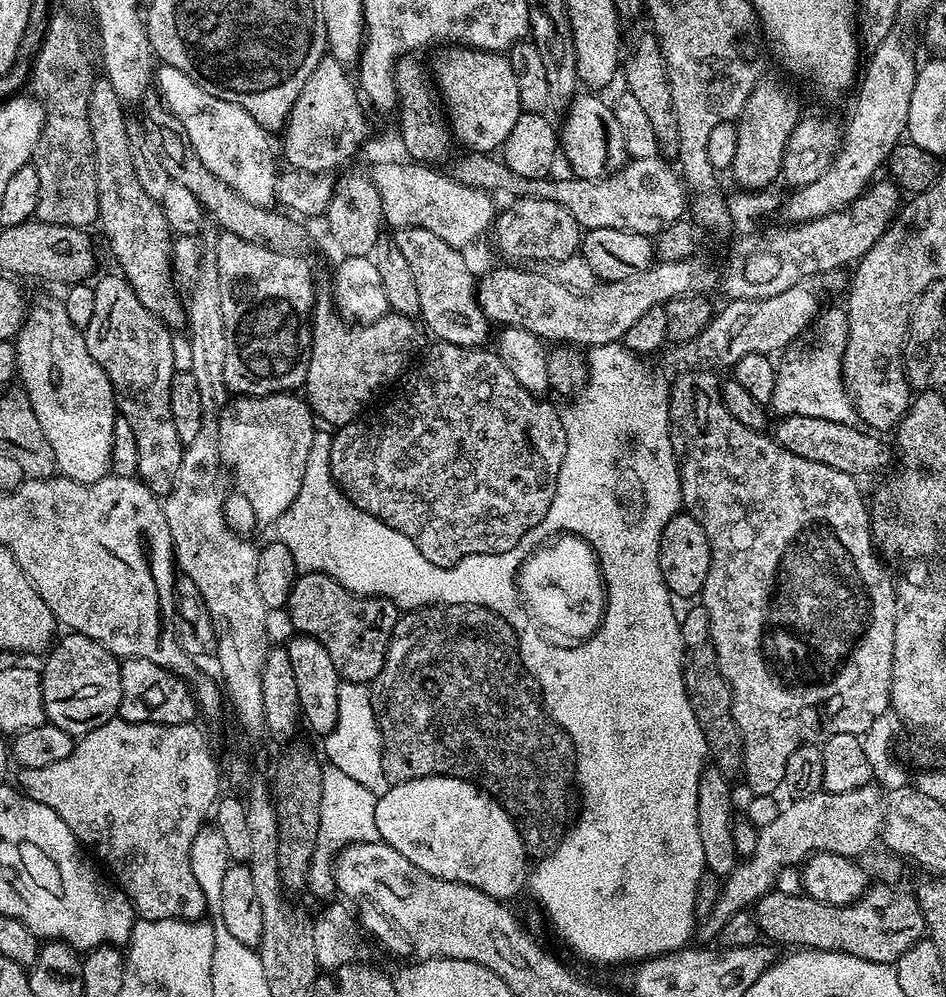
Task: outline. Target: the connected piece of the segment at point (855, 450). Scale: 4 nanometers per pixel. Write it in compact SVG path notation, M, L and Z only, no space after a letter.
M790 415L777 421L779 424L774 431L774 438L781 446L798 454L799 457L807 458L812 462L822 462L823 465L833 466L843 473L862 476L866 472L878 472L893 463L894 452L876 436L875 433L851 424L832 422L822 418L811 416Z

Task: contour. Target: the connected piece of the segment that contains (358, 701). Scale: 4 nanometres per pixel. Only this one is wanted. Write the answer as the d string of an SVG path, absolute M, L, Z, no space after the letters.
M341 683L338 690L338 722L330 734L323 737L323 755L328 755L327 763L333 768L366 786L376 797L390 786L384 779L382 770L382 734L376 721L376 711L372 705L372 693L369 685Z

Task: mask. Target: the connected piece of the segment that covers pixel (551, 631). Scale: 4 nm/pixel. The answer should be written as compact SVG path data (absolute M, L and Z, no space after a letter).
M623 343L602 344L600 346L591 346L587 349L586 359L588 361L588 382L576 393L575 397L567 401L568 404L562 408L560 412L560 421L568 435L568 445L566 446L566 458L562 458L562 466L558 474L558 482L556 483L556 493L554 494L554 502L550 502L550 510L546 514L546 518L542 518L542 522L538 522L538 526L531 528L522 538L522 542L518 542L518 546L514 546L514 550L506 550L502 554L470 554L465 560L459 560L457 564L453 564L450 568L443 568L434 562L430 562L430 558L426 558L426 554L422 554L422 550L418 550L418 546L414 546L414 542L406 534L402 534L396 528L391 528L386 522L382 522L376 516L372 516L368 512L364 512L357 504L353 504L347 496L344 495L339 484L332 477L332 467L330 466L330 446L332 445L332 432L328 430L317 431L314 442L310 446L310 454L306 457L306 470L302 474L302 490L298 490L298 494L294 498L294 502L290 502L290 506L280 515L278 523L275 525L275 535L281 540L288 549L290 554L294 554L294 562L297 569L301 573L306 572L325 572L330 578L334 578L342 586L346 586L346 590L356 593L358 596L383 596L385 600L394 602L397 609L411 610L413 608L428 608L432 604L480 604L484 608L488 608L491 612L498 612L502 619L508 621L511 628L516 629L516 646L520 649L520 655L525 665L530 666L532 676L536 683L540 685L541 693L546 694L546 711L549 716L555 719L556 724L563 732L567 732L568 737L576 746L576 770L575 775L578 777L578 796L584 799L584 809L579 809L578 817L575 819L572 827L564 834L563 840L549 856L543 857L539 861L540 864L536 869L530 872L530 892L536 895L538 903L544 907L546 915L552 919L552 924L568 939L568 944L580 956L585 956L588 960L597 960L600 964L620 964L623 960L627 962L639 962L648 960L652 956L661 956L664 952L673 952L675 949L685 947L691 940L695 928L698 924L696 914L696 891L698 890L698 882L701 881L706 869L704 867L704 855L702 854L702 834L698 834L698 784L700 775L704 773L706 761L709 759L710 753L708 743L704 737L702 726L698 722L698 718L694 714L694 706L688 697L688 691L684 685L684 654L685 646L682 642L682 634L680 633L680 616L672 603L674 597L668 591L666 582L662 578L662 566L660 565L660 536L666 530L666 526L670 522L670 518L674 518L681 511L682 501L680 498L680 466L676 462L674 454L674 446L672 445L672 435L670 434L670 410L668 409L668 393L670 391L669 381L663 380L660 376L655 376L650 369L644 368L644 364L637 353L632 352L624 347Z

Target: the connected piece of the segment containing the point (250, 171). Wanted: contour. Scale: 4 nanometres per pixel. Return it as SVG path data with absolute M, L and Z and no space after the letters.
M163 65L156 74L156 86L165 107L186 126L190 142L202 164L248 202L271 207L277 201L280 167L270 134L237 103L226 102L208 94L188 75L176 67Z

